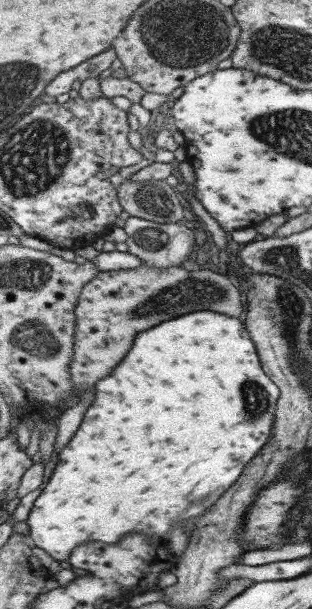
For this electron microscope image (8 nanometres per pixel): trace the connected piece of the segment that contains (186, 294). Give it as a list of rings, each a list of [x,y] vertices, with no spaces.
[[[141,265],[129,270],[99,272],[97,278],[83,288],[75,308],[77,332],[75,357],[71,362],[71,380],[75,386],[72,396],[67,399],[67,409],[77,406],[82,393],[95,388],[99,380],[107,378],[125,360],[141,330],[199,310],[239,318],[243,312],[240,291],[227,275],[210,269],[189,271],[182,266],[155,268]]]

